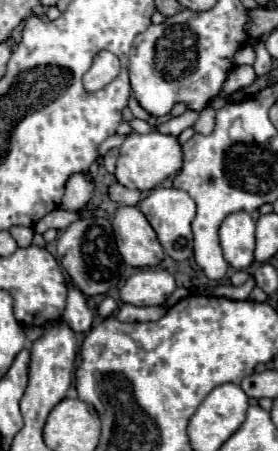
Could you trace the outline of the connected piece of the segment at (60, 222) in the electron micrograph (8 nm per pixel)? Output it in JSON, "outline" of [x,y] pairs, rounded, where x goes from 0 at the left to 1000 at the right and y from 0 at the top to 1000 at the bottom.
{"outline":[[[205,459],[205,463],[191,463],[176,477],[162,477],[119,508],[133,512],[133,517],[162,517],[169,508],[234,508],[234,503],[248,503],[263,490],[277,490],[277,486],[291,486],[299,481],[299,472],[291,468],[241,468],[241,463],[227,463],[227,459]]]}

